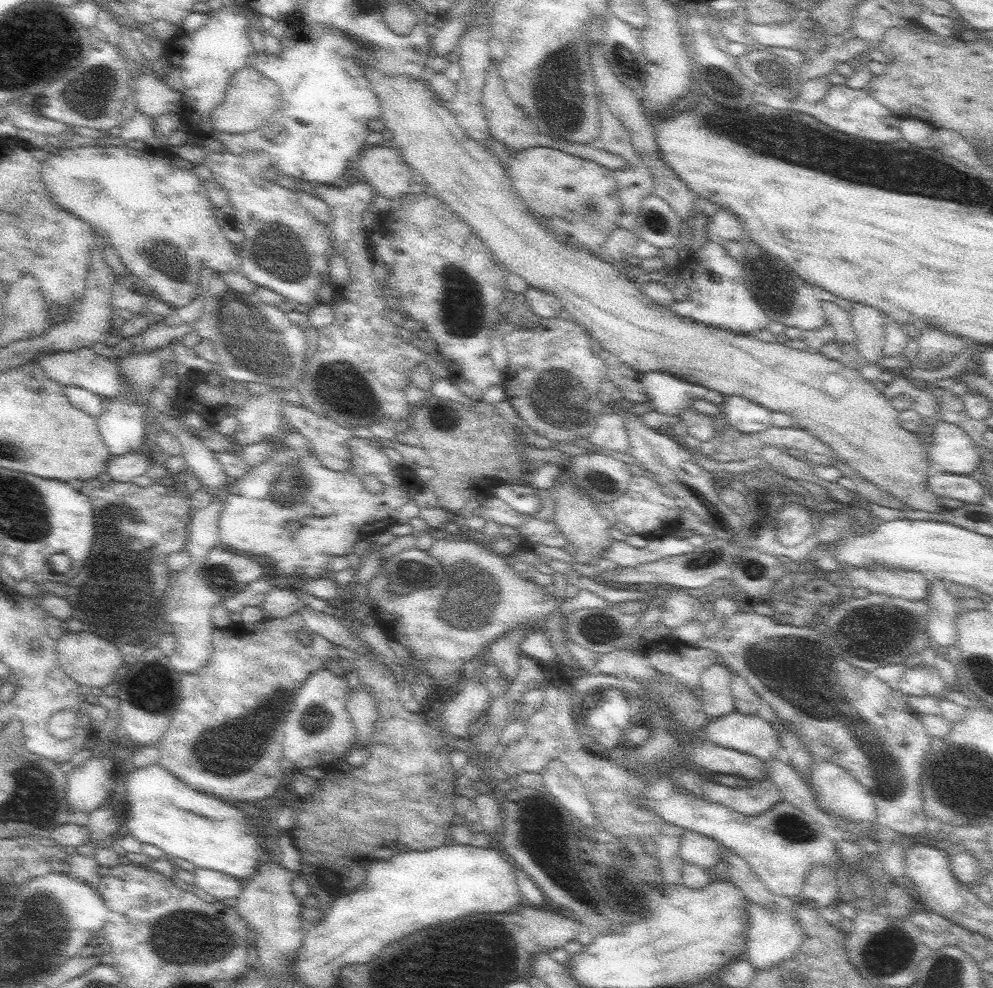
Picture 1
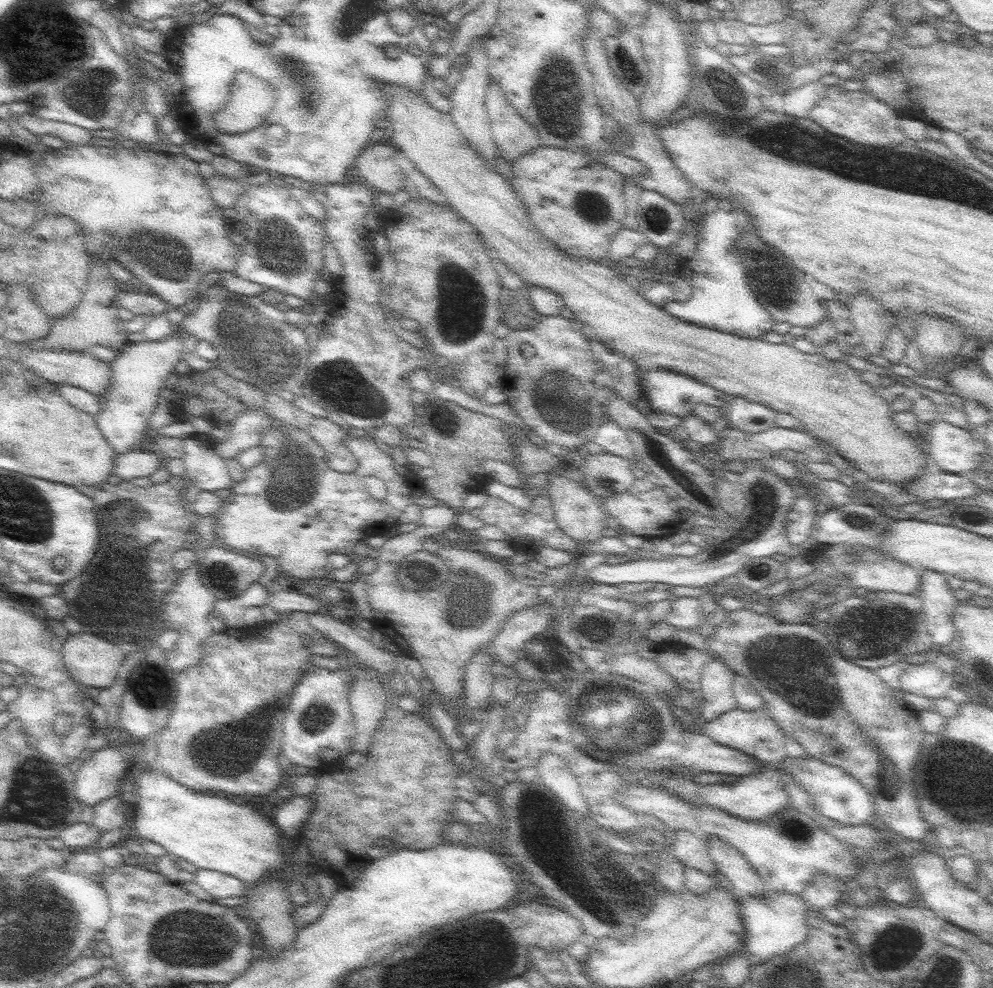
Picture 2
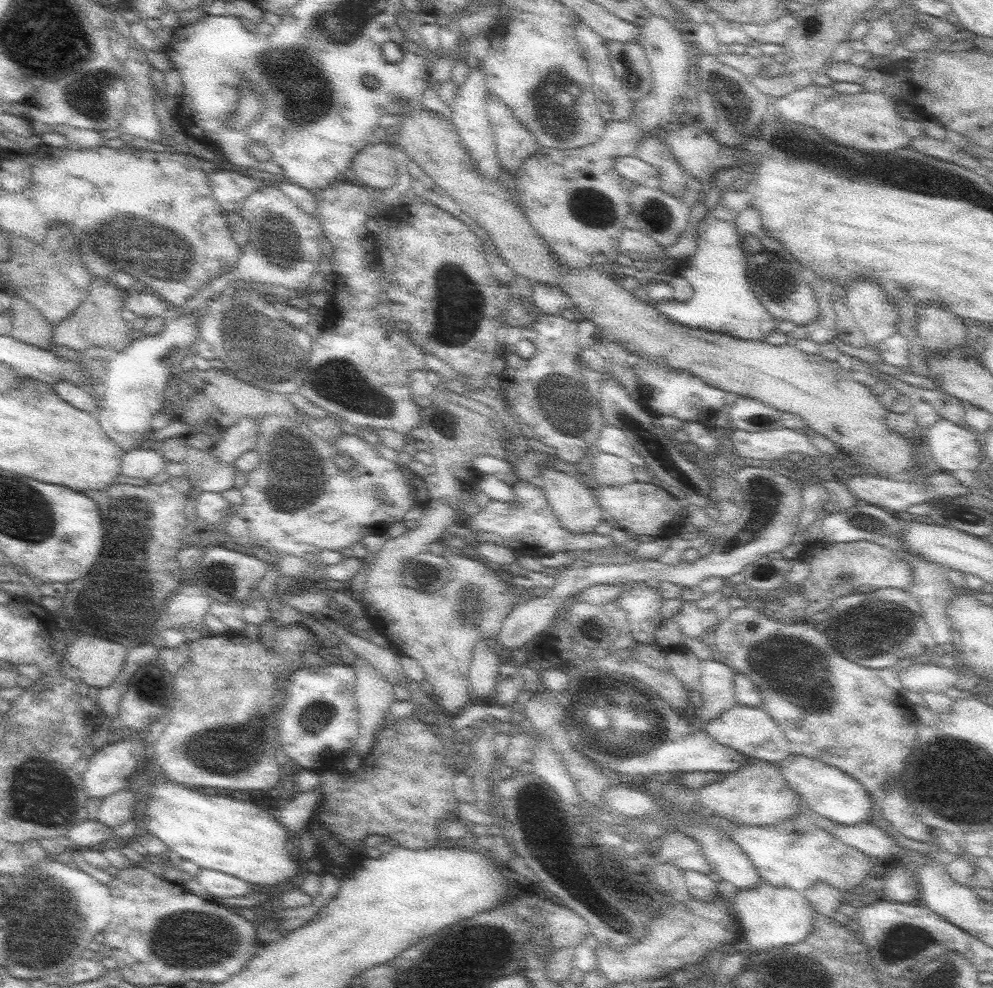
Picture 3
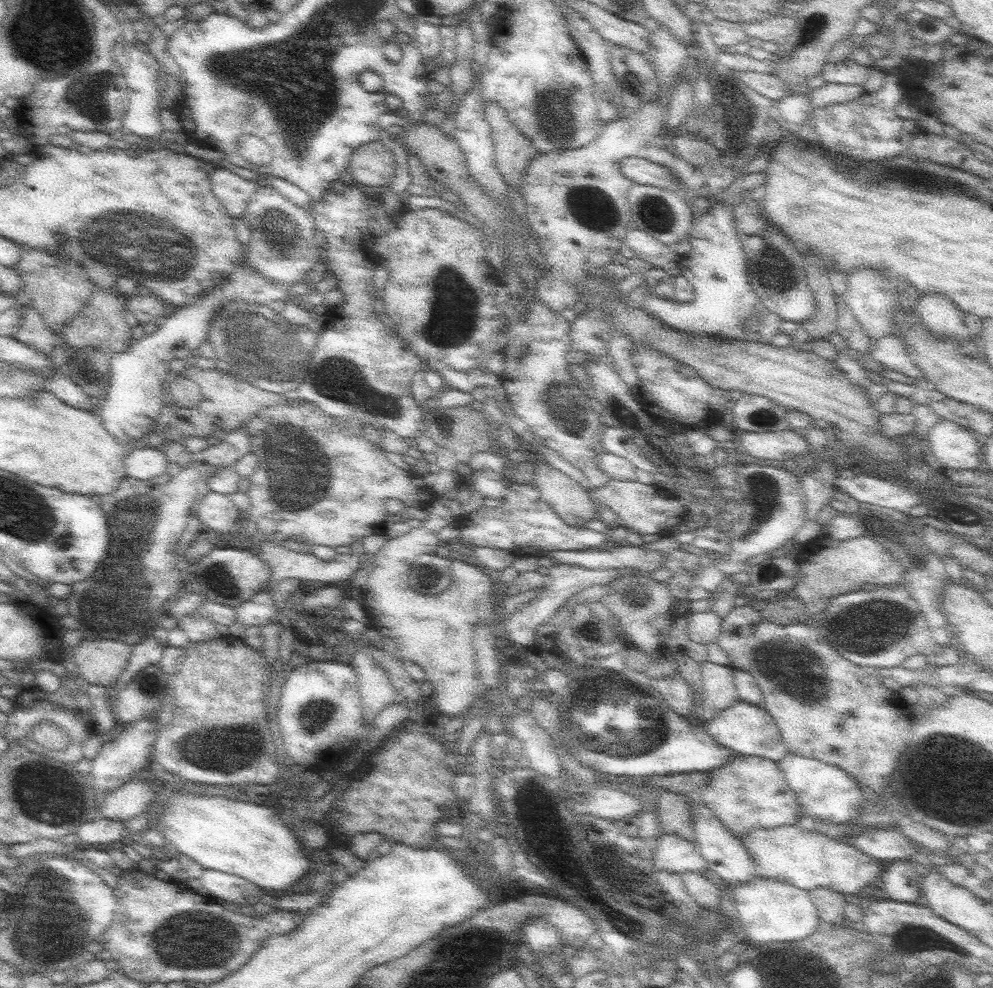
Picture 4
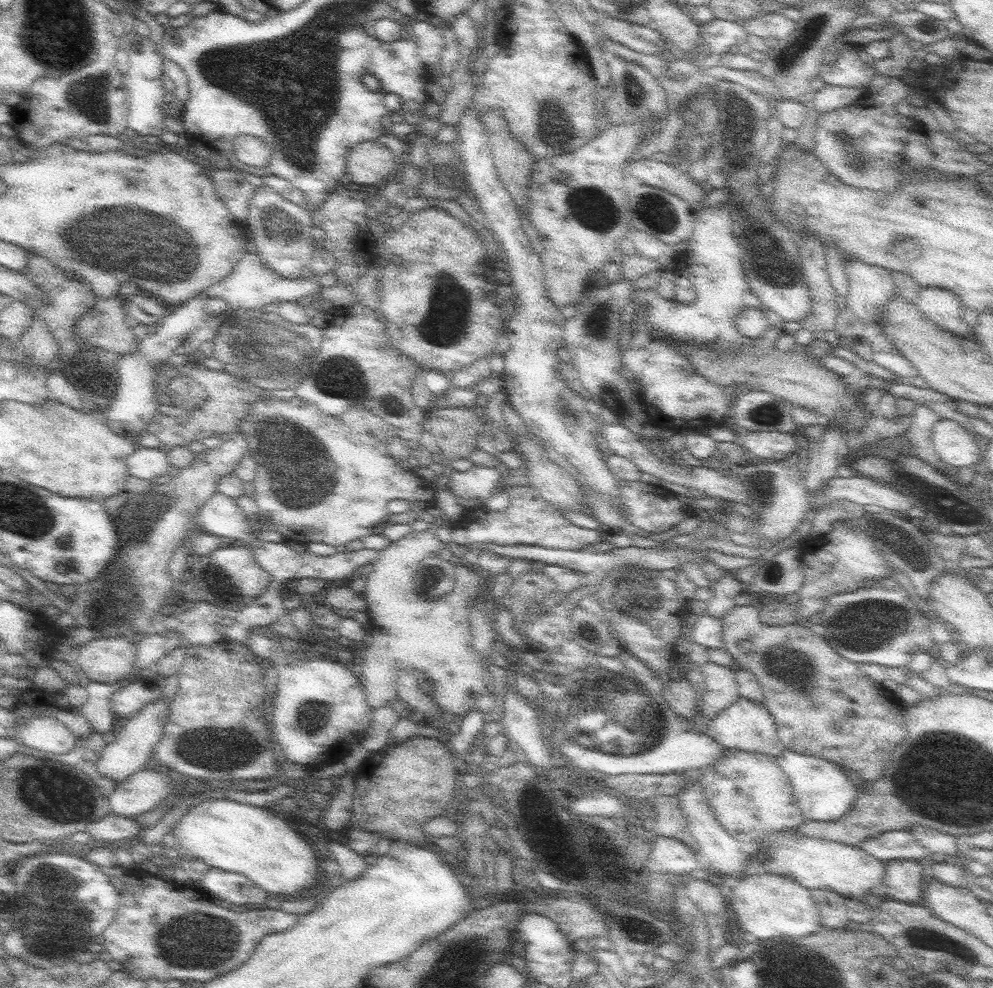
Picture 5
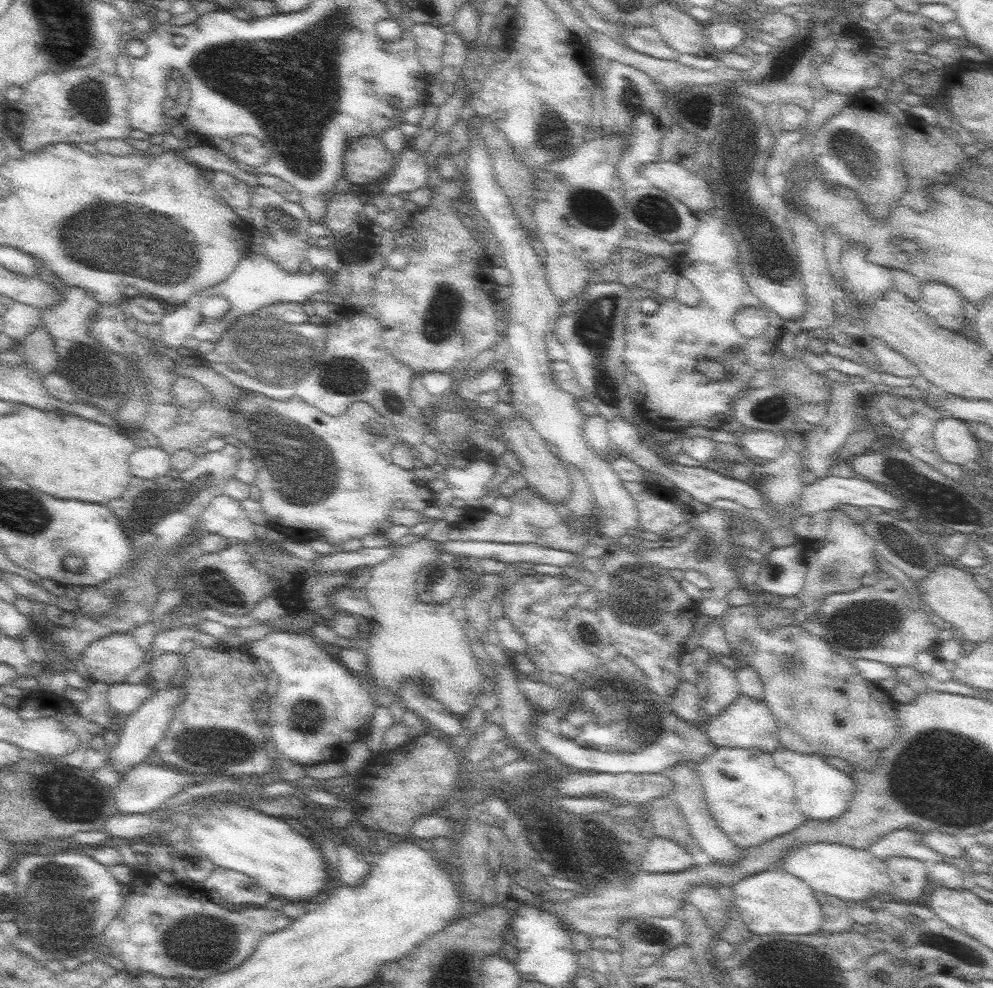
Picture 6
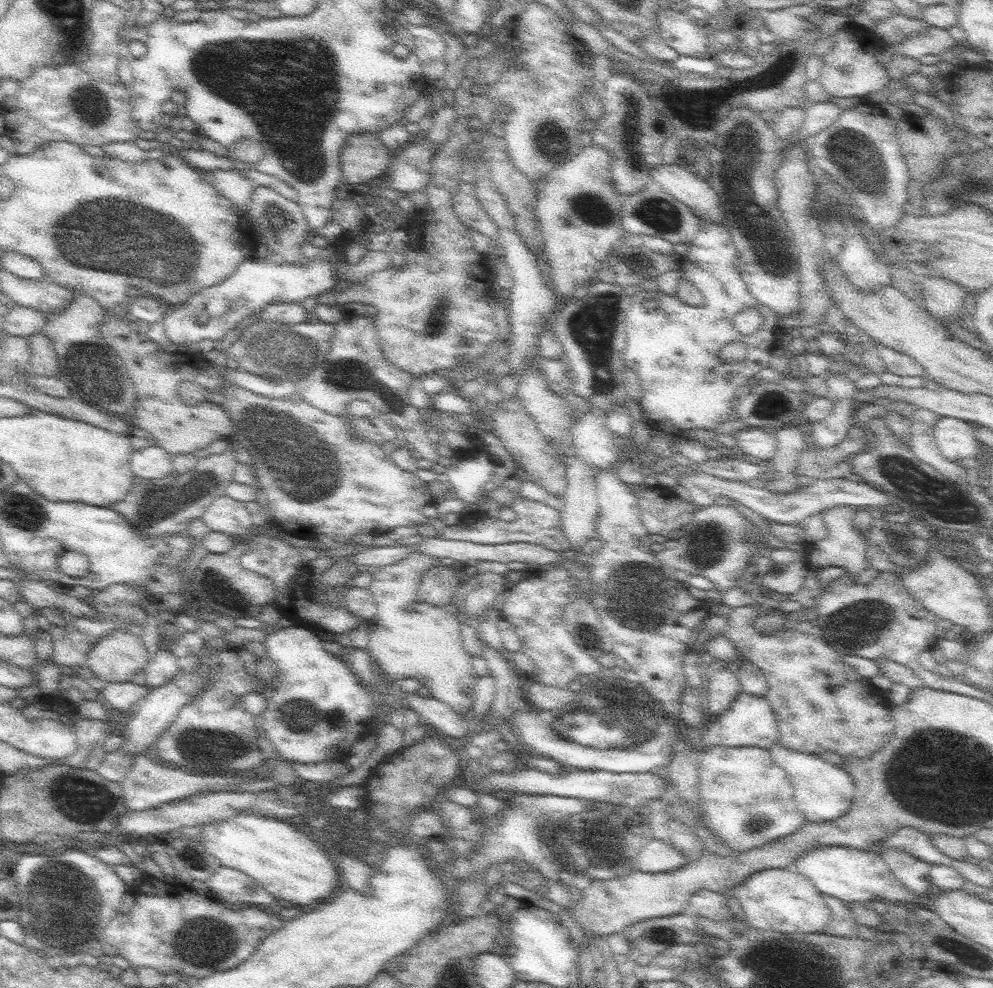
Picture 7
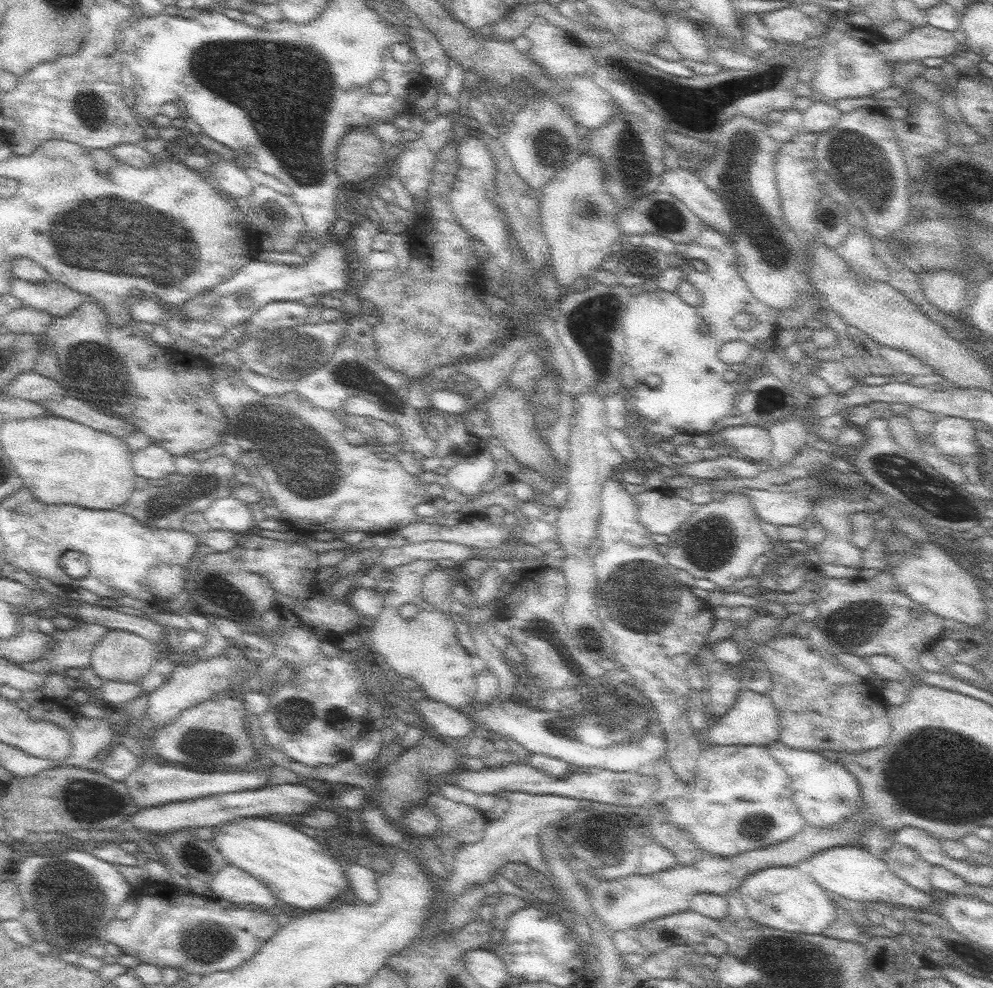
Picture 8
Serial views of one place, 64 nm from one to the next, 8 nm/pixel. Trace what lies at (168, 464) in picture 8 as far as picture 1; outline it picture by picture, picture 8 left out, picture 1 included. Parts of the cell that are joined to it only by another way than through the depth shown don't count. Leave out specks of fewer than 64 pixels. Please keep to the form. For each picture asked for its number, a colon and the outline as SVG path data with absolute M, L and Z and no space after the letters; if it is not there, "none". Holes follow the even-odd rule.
1: M141 450L141 452L111 458L105 474L109 474L113 482L133 482L135 476L145 476L149 472L149 466L151 466L149 452Z
2: M135 450L135 452L125 452L117 458L113 474L119 476L121 482L129 482L135 478L143 478L143 476L153 476L159 466L165 464L161 454L153 454L153 452L143 452L143 450Z
3: M131 450L121 458L121 474L129 480L151 480L167 468L167 458L155 450Z
4: M135 448L125 458L125 474L137 480L153 480L167 472L169 460L165 452L155 448Z
5: M139 448L127 458L129 476L141 480L157 480L159 476L165 476L169 468L169 454L159 448Z
6: M137 446L137 450L129 456L129 468L133 476L151 482L171 474L171 456L163 452L159 446L151 448Z
7: M147 446L141 450L135 450L131 456L131 470L135 476L143 478L145 482L155 478L165 478L175 472L171 454L165 452L161 446Z

